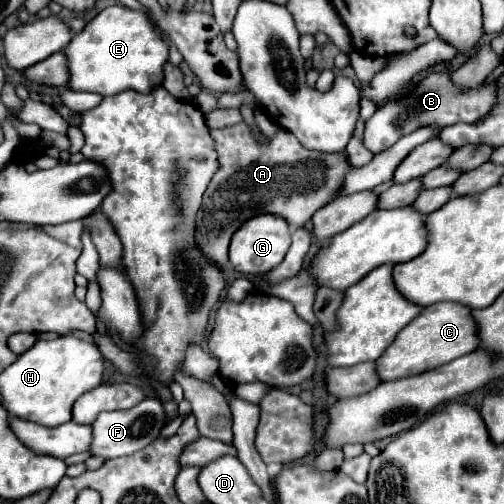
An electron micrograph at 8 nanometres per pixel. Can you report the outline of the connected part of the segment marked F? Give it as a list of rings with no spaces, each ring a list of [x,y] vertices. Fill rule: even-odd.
[[[145,398],[143,402],[139,402],[137,406],[133,406],[129,410],[101,412],[97,416],[97,420],[91,424],[93,442],[89,446],[89,454],[105,458],[105,460],[135,454],[159,436],[163,424],[165,424],[165,410],[157,398]]]

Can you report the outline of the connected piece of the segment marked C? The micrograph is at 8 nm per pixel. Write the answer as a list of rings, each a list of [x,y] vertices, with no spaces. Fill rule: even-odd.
[[[437,302],[429,308],[423,308],[393,340],[393,344],[377,358],[377,376],[379,380],[397,380],[405,376],[415,376],[425,370],[443,366],[455,358],[461,358],[477,348],[477,328],[469,314],[471,310],[455,302]]]

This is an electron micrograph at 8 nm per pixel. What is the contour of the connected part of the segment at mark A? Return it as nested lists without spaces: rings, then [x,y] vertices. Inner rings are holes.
[[[245,122],[211,130],[215,138],[215,150],[219,154],[219,172],[213,176],[209,188],[203,194],[203,206],[197,212],[197,244],[203,254],[217,262],[219,268],[227,268],[227,248],[233,232],[251,216],[271,212],[283,216],[293,228],[301,228],[311,220],[313,212],[339,196],[345,184],[345,174],[353,170],[345,152],[317,152],[307,150],[299,140],[279,128],[275,138],[257,142],[253,130]]]

